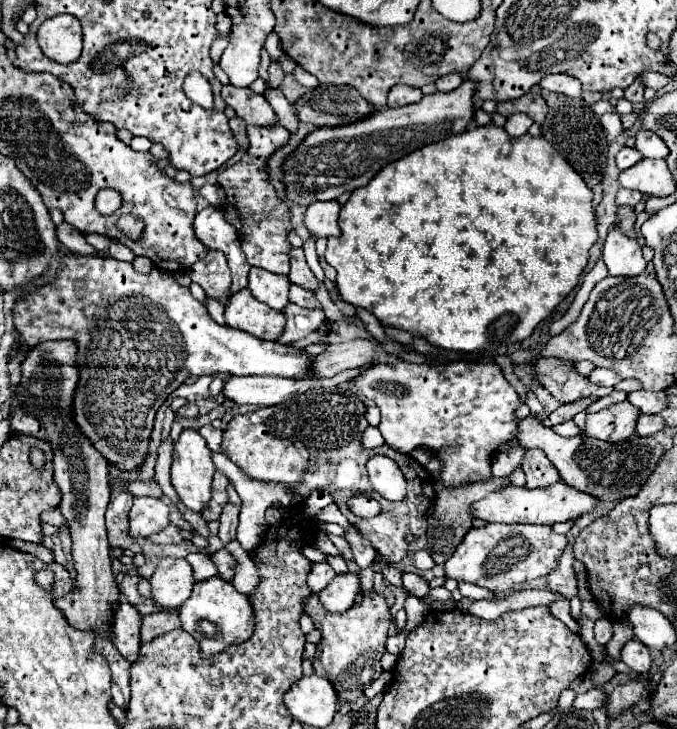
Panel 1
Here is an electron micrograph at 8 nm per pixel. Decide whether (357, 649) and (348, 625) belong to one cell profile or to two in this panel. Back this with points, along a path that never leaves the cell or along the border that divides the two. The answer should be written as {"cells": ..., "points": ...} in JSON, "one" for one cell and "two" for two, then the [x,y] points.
{"cells":"one","points":[[355,636]]}

